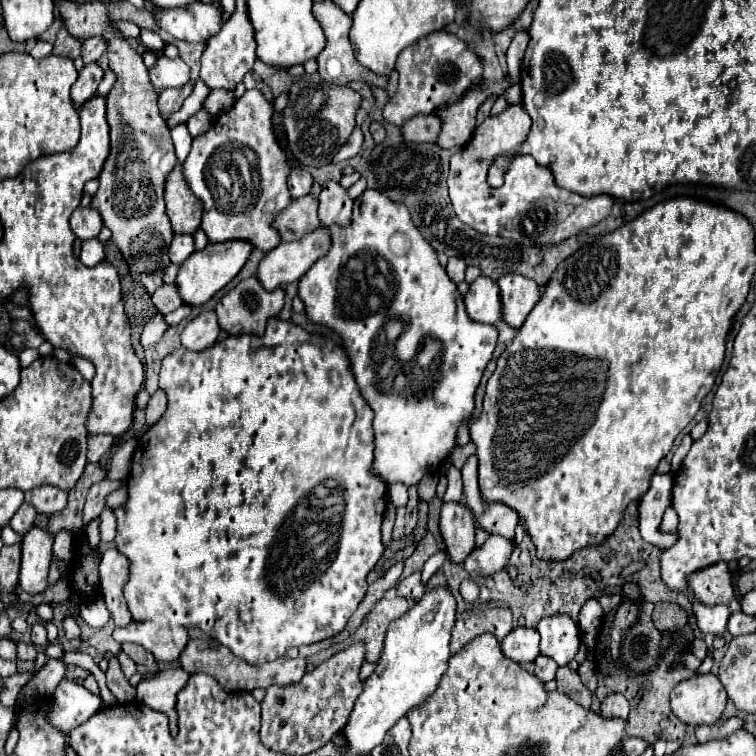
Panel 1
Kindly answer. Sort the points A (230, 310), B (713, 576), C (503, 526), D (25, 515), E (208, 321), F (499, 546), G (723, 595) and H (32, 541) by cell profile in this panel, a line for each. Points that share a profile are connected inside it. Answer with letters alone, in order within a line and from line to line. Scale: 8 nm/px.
A
B G
C
D
E
F
H

